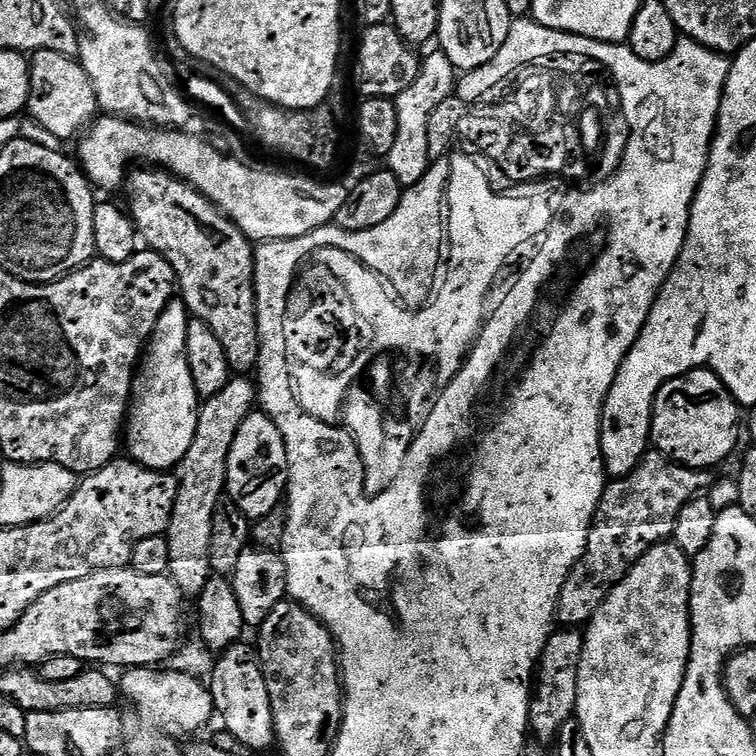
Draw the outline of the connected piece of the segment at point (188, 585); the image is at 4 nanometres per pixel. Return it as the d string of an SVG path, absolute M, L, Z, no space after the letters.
M244 374L233 375L228 384L222 386L222 390L218 390L218 394L207 397L201 403L198 426L194 430L194 442L190 442L190 450L186 450L184 460L178 465L180 485L166 533L170 546L170 566L167 575L171 576L174 583L184 591L185 597L199 597L200 592L206 587L213 575L210 566L210 526L214 522L214 510L220 505L226 492L230 446L234 446L234 434L238 434L238 426L242 426L242 422L256 407L257 385Z

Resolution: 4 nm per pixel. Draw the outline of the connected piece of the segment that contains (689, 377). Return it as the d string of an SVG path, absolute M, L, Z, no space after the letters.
M697 368L695 372L688 372L684 376L679 376L673 380L667 380L663 386L658 390L656 401L652 407L652 439L650 441L651 447L655 451L662 453L663 456L668 457L676 464L684 464L687 468L695 468L697 470L712 470L715 469L715 464L720 464L732 451L736 448L736 443L740 440L740 432L742 436L742 408L736 403L736 400L730 394L730 390L724 383L717 378L714 372L708 371L707 368Z

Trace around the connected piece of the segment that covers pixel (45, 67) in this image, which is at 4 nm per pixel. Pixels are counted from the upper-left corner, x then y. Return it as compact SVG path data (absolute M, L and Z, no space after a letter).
M38 50L30 56L30 98L26 109L46 131L60 140L75 141L97 119L98 105L94 82L90 82L90 74L86 74L79 59L66 54L58 54L58 50Z

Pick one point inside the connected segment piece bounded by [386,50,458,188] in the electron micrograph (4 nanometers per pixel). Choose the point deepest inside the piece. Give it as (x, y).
(409, 160)

